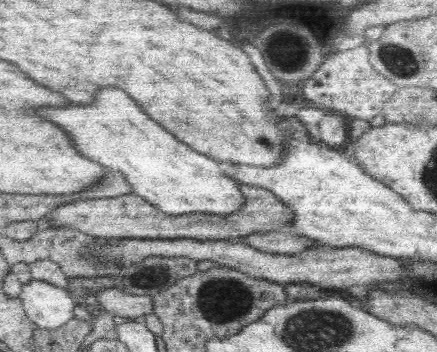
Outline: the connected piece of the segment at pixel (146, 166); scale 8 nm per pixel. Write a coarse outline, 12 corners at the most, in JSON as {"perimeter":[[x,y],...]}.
{"perimeter":[[122,90],[38,108],[162,213],[230,215],[232,166]]}

